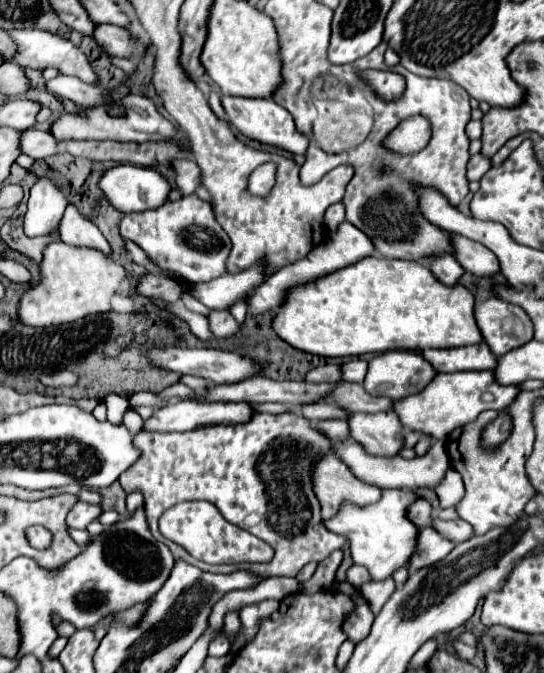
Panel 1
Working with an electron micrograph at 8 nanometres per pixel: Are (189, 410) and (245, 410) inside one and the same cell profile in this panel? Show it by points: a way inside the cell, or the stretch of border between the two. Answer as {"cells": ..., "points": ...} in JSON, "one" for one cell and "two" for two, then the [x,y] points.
{"cells":"one","points":[[217,413]]}

